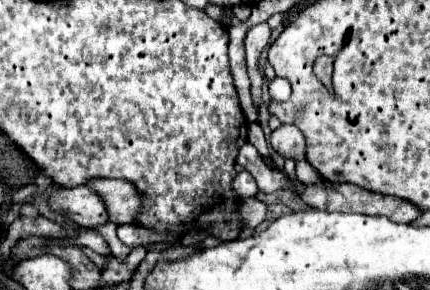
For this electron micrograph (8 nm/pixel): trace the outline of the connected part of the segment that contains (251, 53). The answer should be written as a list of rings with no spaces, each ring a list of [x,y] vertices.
[[[258,24],[252,26],[246,32],[244,44],[246,44],[246,60],[248,60],[248,74],[252,80],[252,96],[254,102],[260,102],[260,86],[262,86],[262,74],[260,74],[260,54],[266,48],[268,40],[270,40],[272,30],[268,28],[268,24]]]

